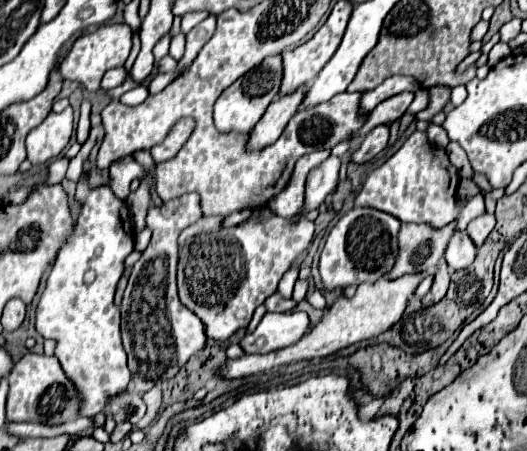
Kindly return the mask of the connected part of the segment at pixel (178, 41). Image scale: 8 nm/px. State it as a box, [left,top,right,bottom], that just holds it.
[170,32,184,60]

